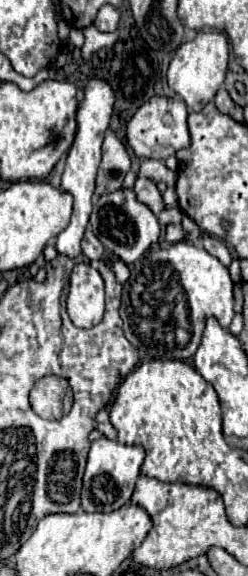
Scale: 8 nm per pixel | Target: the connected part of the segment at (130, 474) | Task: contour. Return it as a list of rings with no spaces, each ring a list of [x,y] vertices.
[[[99,438],[91,442],[91,450],[87,456],[87,468],[83,476],[83,492],[81,492],[81,506],[85,512],[113,512],[127,502],[135,492],[135,484],[141,476],[141,466],[145,460],[145,450],[141,446],[127,446],[119,444],[117,440]]]

